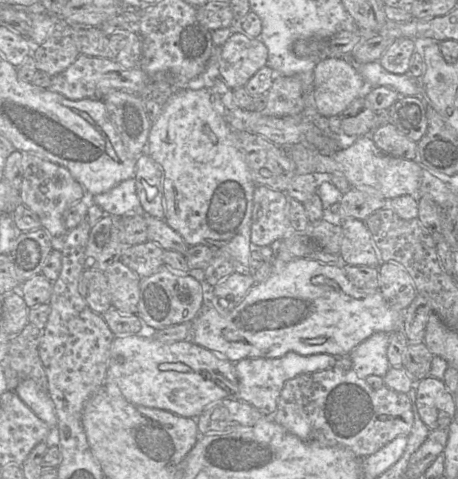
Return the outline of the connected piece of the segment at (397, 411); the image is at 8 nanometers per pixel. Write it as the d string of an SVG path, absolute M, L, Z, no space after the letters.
M337 365L288 380L272 418L305 442L348 448L360 459L372 455L397 436L408 436L414 421L406 393L386 385L373 389L354 370L344 370Z

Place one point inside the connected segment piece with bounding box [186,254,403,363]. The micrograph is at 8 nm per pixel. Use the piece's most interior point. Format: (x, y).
(305, 306)

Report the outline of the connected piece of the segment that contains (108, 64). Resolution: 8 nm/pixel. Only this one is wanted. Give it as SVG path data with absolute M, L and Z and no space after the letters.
M80 54L66 70L52 77L52 82L48 89L70 100L103 100L110 91L114 90L142 95L150 90L150 85L152 85L152 80L140 67L125 69L113 58L90 57Z

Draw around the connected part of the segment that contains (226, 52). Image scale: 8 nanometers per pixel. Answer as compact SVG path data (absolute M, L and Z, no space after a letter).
M235 29L228 40L218 49L217 77L229 88L244 87L250 78L267 64L268 49L260 38L252 38Z

